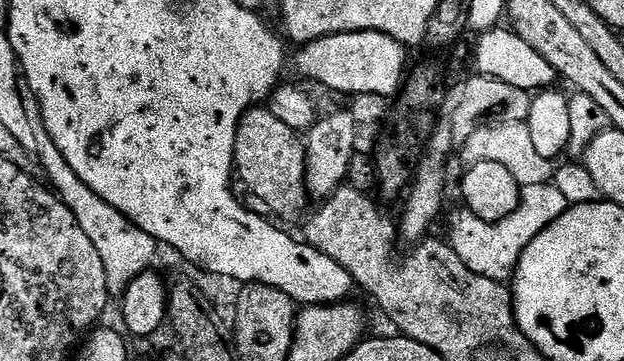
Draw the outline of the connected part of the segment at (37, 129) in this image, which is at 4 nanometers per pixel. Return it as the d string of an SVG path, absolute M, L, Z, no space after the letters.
M31 95L25 96L24 106L34 134L34 153L38 158L38 165L44 168L44 173L48 176L47 184L71 211L74 219L78 219L78 227L82 227L82 231L86 231L90 243L94 243L94 247L102 259L102 267L106 267L109 294L124 294L138 274L149 272L153 268L152 260L156 257L158 242L150 235L146 235L146 231L142 231L142 227L138 227L130 219L126 219L126 215L122 215L122 211L110 207L110 203L106 203L106 199L94 195L94 191L90 191L90 187L86 187L86 183L82 183L82 179L78 179L74 167L70 167L70 163L66 163L66 155L62 155L62 151L58 151L54 139L50 139L50 131L46 131L46 123L42 119L42 111L36 98Z

